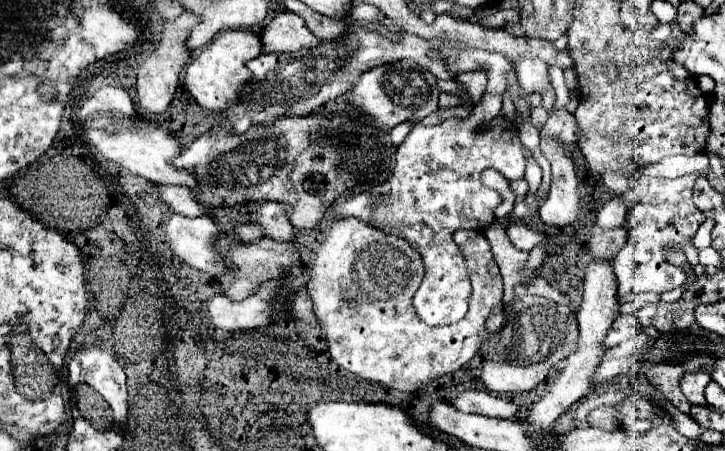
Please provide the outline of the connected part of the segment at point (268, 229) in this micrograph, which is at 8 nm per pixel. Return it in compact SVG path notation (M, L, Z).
M260 203L254 211L248 213L252 225L260 225L264 237L274 241L292 241L294 227L288 221L288 205L282 203Z

